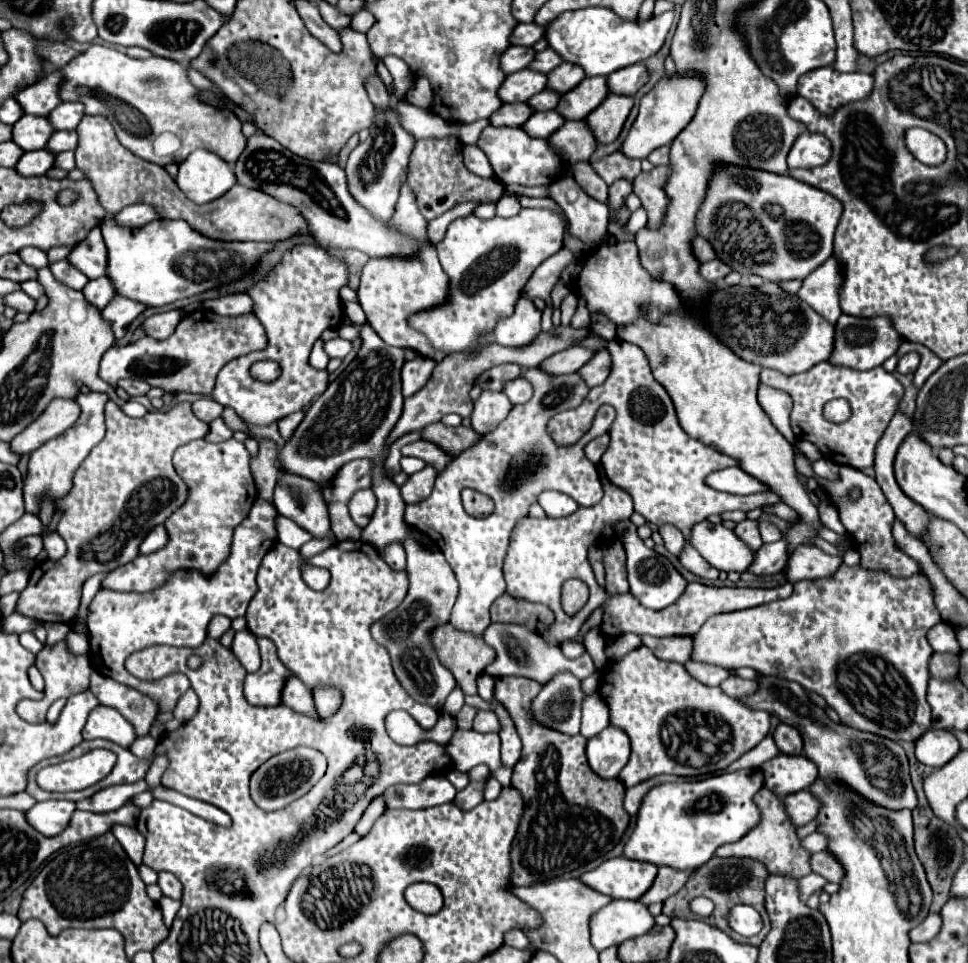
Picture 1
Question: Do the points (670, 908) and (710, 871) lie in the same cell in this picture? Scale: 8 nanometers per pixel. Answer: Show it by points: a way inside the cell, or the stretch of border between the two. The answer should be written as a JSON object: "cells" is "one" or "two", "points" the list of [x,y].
{"cells":"one","points":[[694,893]]}

